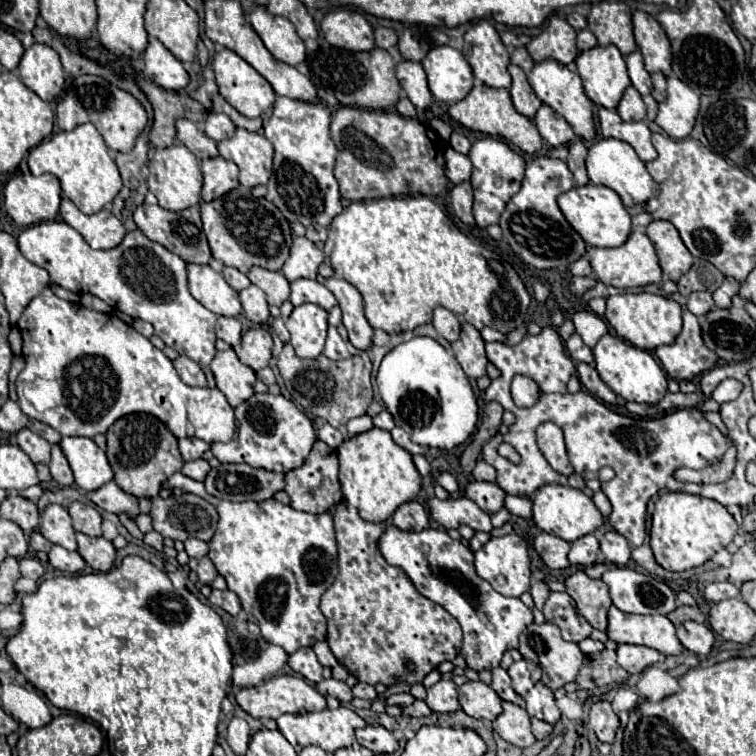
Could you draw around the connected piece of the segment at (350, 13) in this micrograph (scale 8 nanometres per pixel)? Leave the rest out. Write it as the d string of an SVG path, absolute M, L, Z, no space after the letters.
M333 10L321 22L321 32L325 40L343 50L351 52L367 52L375 46L373 42L373 28L363 18L363 14L355 10Z

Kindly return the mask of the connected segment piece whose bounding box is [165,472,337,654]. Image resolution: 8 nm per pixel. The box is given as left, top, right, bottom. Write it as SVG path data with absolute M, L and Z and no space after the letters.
M181 472L173 474L165 482L165 486L169 486L169 488L179 486L183 492L197 494L217 508L219 524L217 524L215 536L209 542L209 558L215 564L217 572L227 580L227 588L239 596L249 622L255 622L259 626L261 634L271 644L277 644L287 654L293 654L299 648L313 646L315 642L325 640L327 626L325 626L325 616L319 610L319 600L321 600L323 592L333 584L335 574L337 574L337 542L335 542L333 518L327 512L323 512L323 514L299 512L273 498L269 498L265 502L219 500L219 498L207 494L203 482L187 478Z

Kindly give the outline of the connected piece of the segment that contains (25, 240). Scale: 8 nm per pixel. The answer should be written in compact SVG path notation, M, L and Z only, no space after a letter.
M63 220L41 222L19 234L21 254L45 268L53 284L77 294L93 294L119 312L151 322L155 334L181 356L197 364L209 364L215 356L217 314L197 302L187 284L187 264L165 246L151 242L141 230L127 232L123 242L111 250L93 250L81 234Z

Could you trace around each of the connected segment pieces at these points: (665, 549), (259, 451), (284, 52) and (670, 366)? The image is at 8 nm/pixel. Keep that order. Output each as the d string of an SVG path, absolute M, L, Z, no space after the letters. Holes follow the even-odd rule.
M667 492L655 502L649 544L659 566L669 572L683 572L705 564L715 552L725 548L737 534L737 528L733 516L719 502L687 492Z
M255 394L243 404L235 408L237 418L237 434L227 444L213 444L211 450L219 462L245 462L253 468L263 468L269 472L289 472L303 464L307 454L311 452L313 442L317 440L317 434L313 430L311 418L297 410L287 398L281 394ZM261 424L261 430L255 426Z
M255 8L249 14L253 30L259 34L263 40L265 48L281 62L297 66L305 62L305 44L297 36L295 26L283 18L283 16L273 16L265 8Z
M689 310L683 312L681 334L673 344L659 346L655 356L661 360L663 370L675 380L695 380L717 364L717 354L703 344L697 316Z

